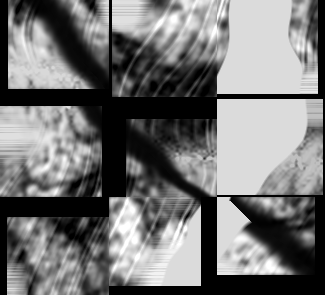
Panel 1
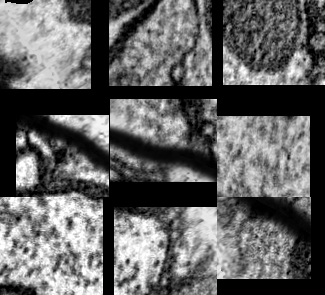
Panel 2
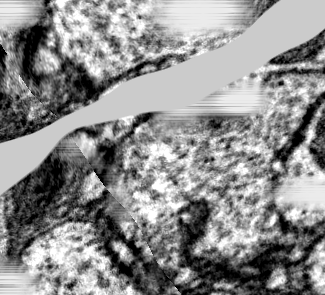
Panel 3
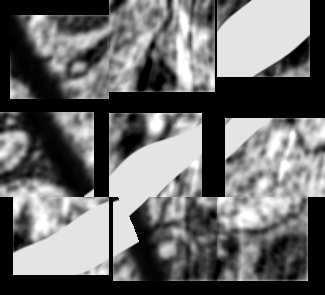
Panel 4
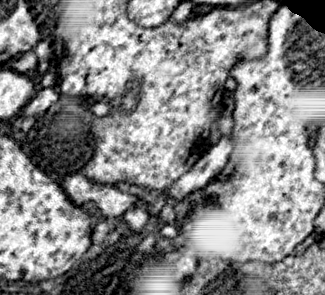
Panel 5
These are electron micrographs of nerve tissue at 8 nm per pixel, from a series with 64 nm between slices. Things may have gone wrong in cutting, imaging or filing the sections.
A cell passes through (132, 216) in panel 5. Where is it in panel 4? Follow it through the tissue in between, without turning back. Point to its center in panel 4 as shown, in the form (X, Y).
(166, 249)

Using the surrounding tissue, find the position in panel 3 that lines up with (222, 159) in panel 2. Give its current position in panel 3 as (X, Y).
(162, 35)

